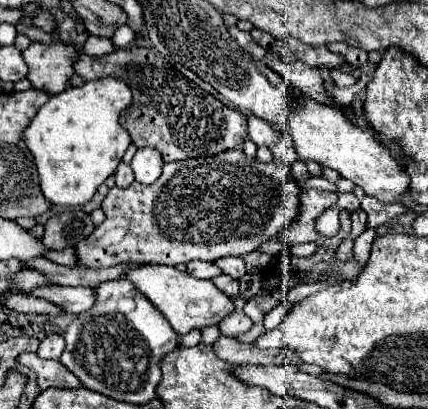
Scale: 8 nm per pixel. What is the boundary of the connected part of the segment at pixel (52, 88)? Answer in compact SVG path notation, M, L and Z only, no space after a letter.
M32 43L22 57L28 63L28 81L32 83L32 89L56 95L66 89L66 83L74 73L72 59L76 57L76 47L66 43L52 43L50 47Z

